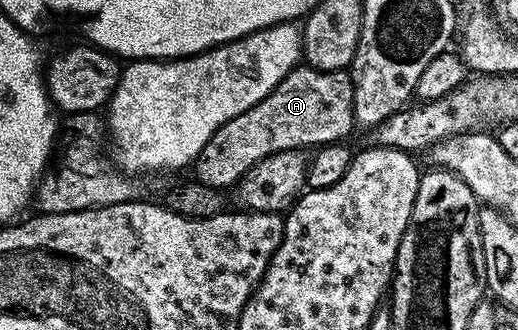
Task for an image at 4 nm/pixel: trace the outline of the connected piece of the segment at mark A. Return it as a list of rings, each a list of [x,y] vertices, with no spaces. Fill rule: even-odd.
[[[299,65],[282,78],[268,97],[212,133],[208,145],[200,149],[192,164],[193,178],[209,187],[230,189],[252,165],[264,161],[264,157],[341,143],[349,140],[350,130],[355,127],[354,83],[349,70],[321,71]]]

